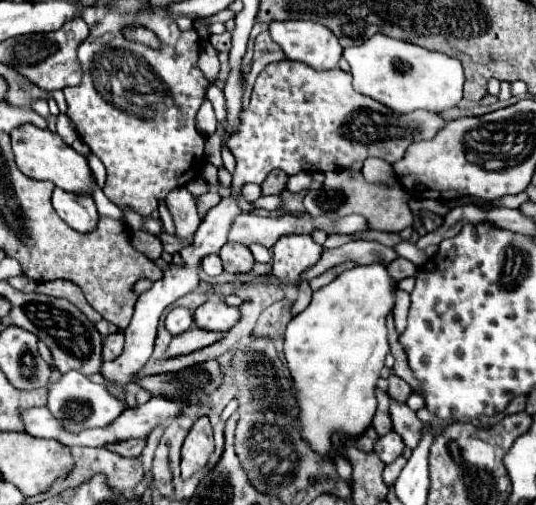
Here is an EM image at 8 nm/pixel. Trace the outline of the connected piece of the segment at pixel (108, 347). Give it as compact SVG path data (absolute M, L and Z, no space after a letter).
M113 332L109 336L105 336L103 340L103 358L105 360L115 360L123 350L123 334L121 332Z

